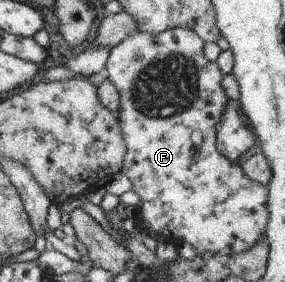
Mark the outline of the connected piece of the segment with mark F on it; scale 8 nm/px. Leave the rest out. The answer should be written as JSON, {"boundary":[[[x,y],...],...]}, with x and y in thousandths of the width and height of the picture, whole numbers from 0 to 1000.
{"boundary":[[[656,99],[582,103],[554,121],[519,121],[502,113],[467,113],[414,152],[400,170],[386,170],[375,223],[368,227],[375,287],[407,316],[418,340],[418,394],[404,401],[425,461],[425,479],[439,511],[439,557],[421,617],[435,621],[463,649],[463,677],[491,702],[488,734],[477,734],[470,780],[505,805],[519,805],[544,823],[544,833],[575,840],[586,862],[607,876],[618,862],[646,855],[674,872],[695,901],[733,894],[737,901],[828,901],[870,887],[912,840],[923,837],[937,798],[937,663],[909,656],[877,638],[842,589],[821,585],[765,546],[754,528],[754,489],[761,447],[775,429],[775,411],[796,379],[796,344],[775,309],[782,262],[758,220],[726,216],[712,195],[712,152],[681,110]]]}

